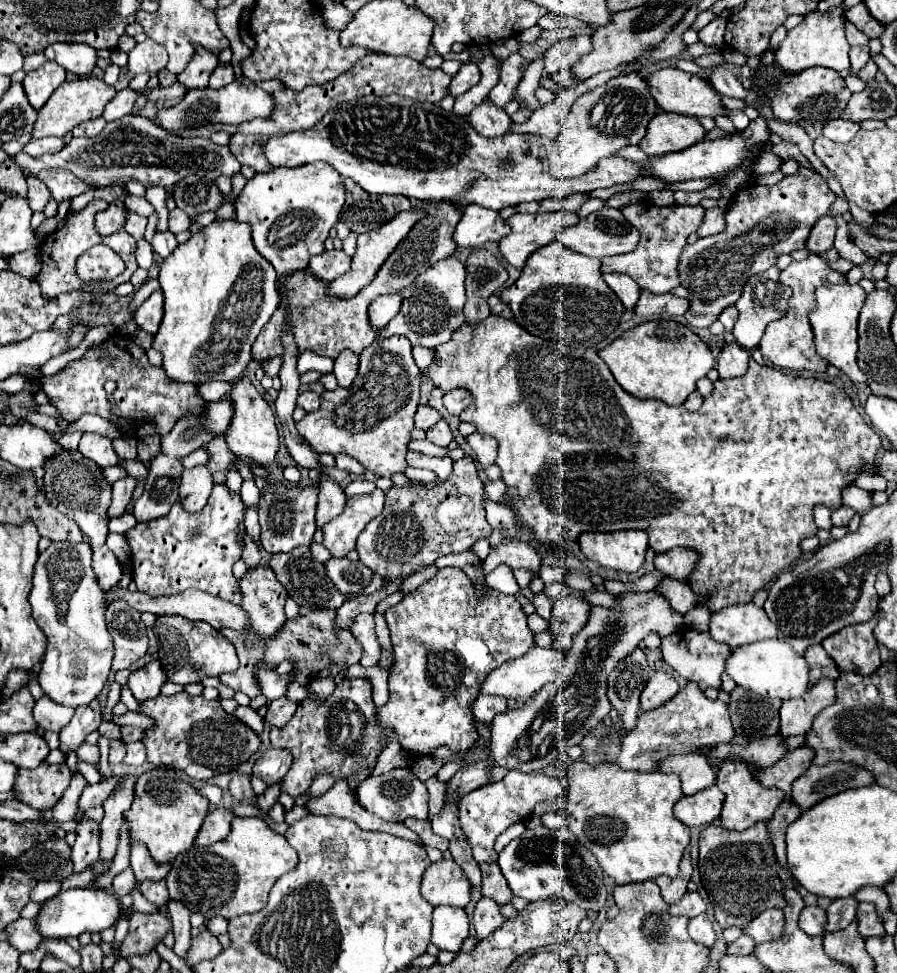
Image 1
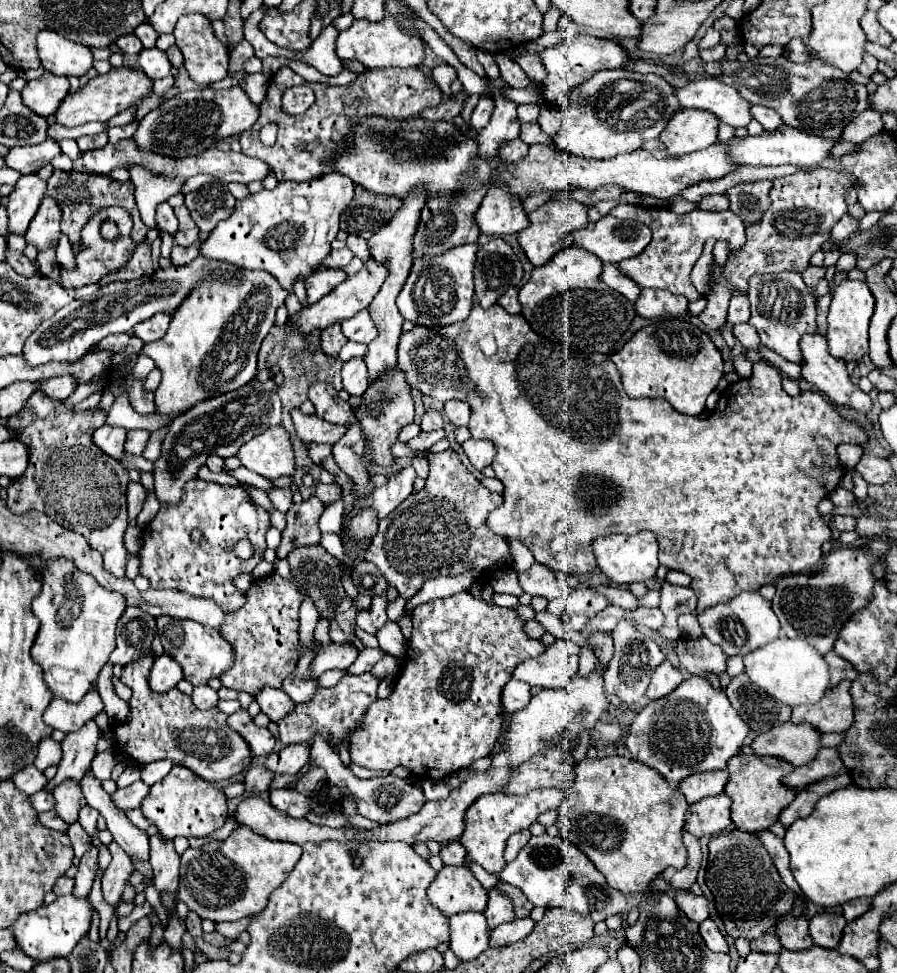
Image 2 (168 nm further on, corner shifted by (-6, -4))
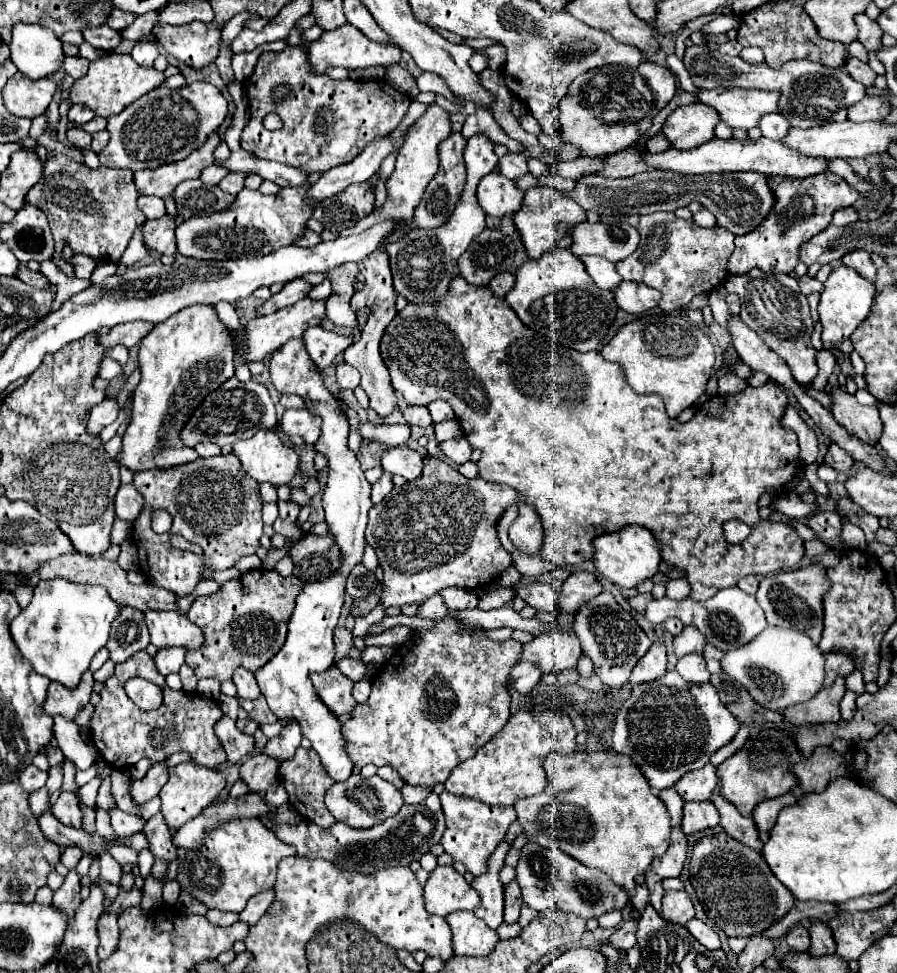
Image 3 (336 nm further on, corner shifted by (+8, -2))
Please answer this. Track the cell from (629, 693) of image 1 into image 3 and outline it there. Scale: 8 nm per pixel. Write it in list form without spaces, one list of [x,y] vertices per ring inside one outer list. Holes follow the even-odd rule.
[[[608,592],[592,598],[592,602],[588,602],[582,610],[576,612],[574,632],[580,638],[582,650],[594,662],[594,672],[608,688],[622,688],[630,680],[632,668],[652,646],[650,638],[642,632],[630,612],[618,606],[614,596]]]

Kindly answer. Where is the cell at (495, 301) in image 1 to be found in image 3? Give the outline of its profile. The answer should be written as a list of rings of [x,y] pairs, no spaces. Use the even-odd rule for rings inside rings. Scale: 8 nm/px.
[[[510,272],[498,274],[498,276],[492,278],[492,282],[490,282],[490,288],[492,288],[492,292],[494,292],[496,298],[504,298],[504,296],[510,292],[512,286],[514,286],[514,276],[512,276]]]

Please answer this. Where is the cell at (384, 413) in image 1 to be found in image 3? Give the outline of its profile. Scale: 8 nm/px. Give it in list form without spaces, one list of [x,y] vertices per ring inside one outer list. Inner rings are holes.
[[[304,408],[302,410],[286,410],[280,420],[280,426],[288,436],[298,434],[306,440],[306,444],[314,444],[320,436],[322,418],[316,414],[310,414]]]

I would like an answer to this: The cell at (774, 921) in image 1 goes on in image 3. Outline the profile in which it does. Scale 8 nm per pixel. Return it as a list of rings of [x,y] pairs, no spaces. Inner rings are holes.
[[[796,926],[792,928],[788,934],[786,934],[786,942],[790,946],[790,950],[796,950],[796,952],[806,952],[808,946],[810,946],[810,936],[808,936],[808,930],[802,928],[802,926]]]

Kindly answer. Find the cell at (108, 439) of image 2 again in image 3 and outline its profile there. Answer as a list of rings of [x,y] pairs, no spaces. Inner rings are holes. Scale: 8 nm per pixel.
[[[104,400],[102,404],[94,406],[90,412],[90,420],[88,420],[88,434],[100,436],[102,428],[112,424],[116,420],[116,416],[118,416],[116,400]]]

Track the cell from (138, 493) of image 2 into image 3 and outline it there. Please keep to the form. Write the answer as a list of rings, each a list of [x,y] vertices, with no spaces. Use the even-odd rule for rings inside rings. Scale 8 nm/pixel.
[[[122,484],[116,494],[116,516],[126,522],[134,522],[142,510],[142,496],[132,484]]]

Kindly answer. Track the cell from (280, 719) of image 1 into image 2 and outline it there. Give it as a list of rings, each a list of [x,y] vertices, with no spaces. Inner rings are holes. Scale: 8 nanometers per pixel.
[[[262,688],[258,694],[256,694],[256,702],[260,704],[262,712],[272,720],[280,720],[280,716],[286,716],[292,708],[294,708],[294,702],[282,692],[282,690],[276,690],[276,688]]]

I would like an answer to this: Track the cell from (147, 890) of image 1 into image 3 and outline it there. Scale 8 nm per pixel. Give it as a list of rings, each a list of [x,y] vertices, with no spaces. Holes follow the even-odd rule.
[[[156,814],[154,818],[150,818],[142,832],[150,842],[150,852],[154,858],[166,860],[166,862],[172,862],[176,858],[176,848],[172,846],[172,834],[170,834],[162,814]]]

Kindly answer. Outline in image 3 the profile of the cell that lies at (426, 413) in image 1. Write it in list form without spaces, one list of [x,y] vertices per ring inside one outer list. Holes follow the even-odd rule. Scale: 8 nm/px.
[[[408,406],[404,410],[404,420],[408,426],[430,426],[432,424],[432,418],[430,418],[430,412],[426,406]]]

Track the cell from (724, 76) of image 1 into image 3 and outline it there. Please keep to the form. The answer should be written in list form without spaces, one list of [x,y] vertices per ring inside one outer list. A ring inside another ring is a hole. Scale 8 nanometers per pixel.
[[[766,114],[764,118],[760,118],[760,124],[758,124],[762,136],[770,138],[770,140],[782,140],[790,128],[790,122],[782,116],[782,114]]]

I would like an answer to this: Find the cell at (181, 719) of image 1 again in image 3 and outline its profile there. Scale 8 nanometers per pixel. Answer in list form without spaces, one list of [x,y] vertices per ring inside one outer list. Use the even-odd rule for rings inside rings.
[[[146,650],[132,654],[128,662],[116,664],[114,674],[104,680],[100,696],[102,700],[98,702],[96,712],[92,716],[90,734],[100,756],[112,768],[130,768],[140,758],[150,758],[152,762],[160,762],[160,760],[166,760],[174,752],[188,752],[194,764],[204,766],[208,770],[216,770],[220,764],[226,762],[224,748],[212,730],[214,722],[222,718],[222,710],[218,702],[210,698],[202,698],[198,694],[170,690],[164,682],[164,676],[156,672],[152,656],[148,656]],[[134,676],[144,678],[162,688],[164,702],[160,708],[144,712],[126,696],[124,682]]]

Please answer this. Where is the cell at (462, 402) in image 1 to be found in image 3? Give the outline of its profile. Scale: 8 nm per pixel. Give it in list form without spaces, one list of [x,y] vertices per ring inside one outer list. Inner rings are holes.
[[[434,400],[428,404],[428,410],[430,410],[430,416],[434,422],[444,422],[444,420],[454,420],[454,410],[448,402],[444,400]]]

